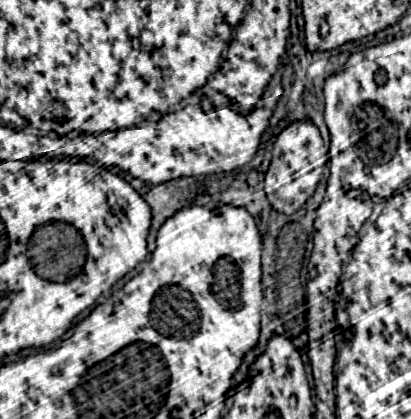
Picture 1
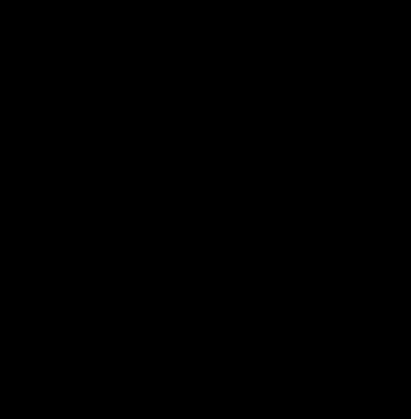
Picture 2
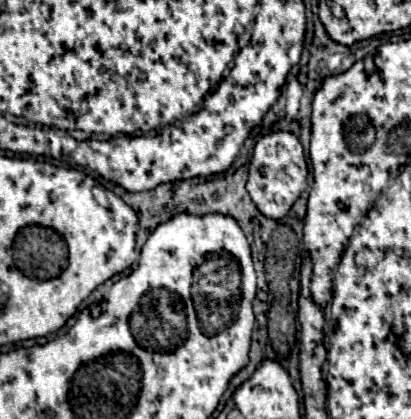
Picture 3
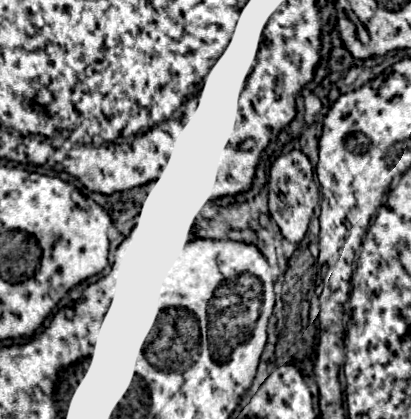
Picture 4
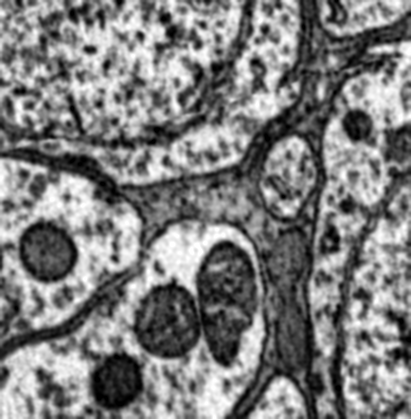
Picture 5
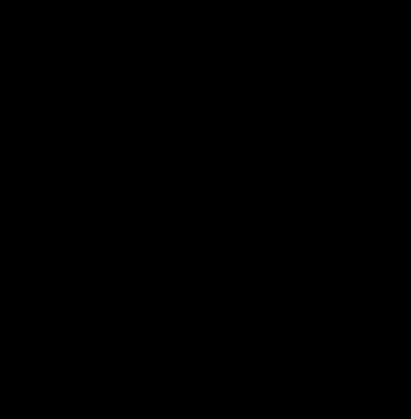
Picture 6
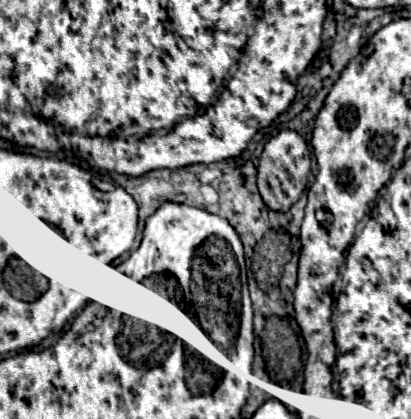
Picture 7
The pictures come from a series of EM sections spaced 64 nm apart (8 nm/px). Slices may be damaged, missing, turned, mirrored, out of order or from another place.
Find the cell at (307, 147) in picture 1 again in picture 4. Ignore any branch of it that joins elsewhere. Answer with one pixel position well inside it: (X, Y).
(293, 193)

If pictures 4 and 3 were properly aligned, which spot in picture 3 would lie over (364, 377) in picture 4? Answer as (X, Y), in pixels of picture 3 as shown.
(346, 381)

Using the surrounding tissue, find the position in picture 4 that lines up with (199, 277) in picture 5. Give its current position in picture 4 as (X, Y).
(207, 299)

